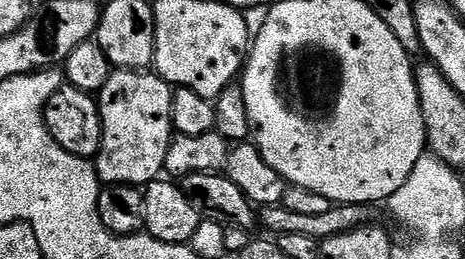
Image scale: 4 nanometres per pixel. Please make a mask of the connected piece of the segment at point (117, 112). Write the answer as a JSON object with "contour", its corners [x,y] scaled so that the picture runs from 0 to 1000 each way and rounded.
{"contour":[[[258,263],[239,274],[232,317],[209,359],[211,421],[219,444],[219,560],[206,606],[211,691],[222,714],[325,710],[351,676],[361,571],[374,544],[374,359],[376,344],[331,270]]]}

